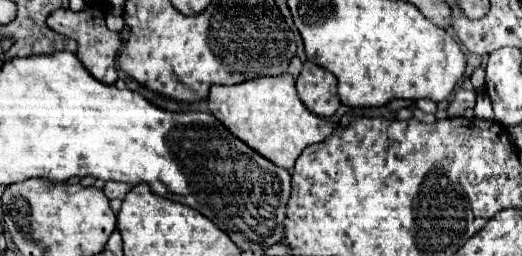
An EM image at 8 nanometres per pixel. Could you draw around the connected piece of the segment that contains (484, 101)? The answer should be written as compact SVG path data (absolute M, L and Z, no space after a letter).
M479 95L477 97L477 105L475 105L475 117L483 117L483 119L493 119L493 109L491 109L491 101L487 95Z

